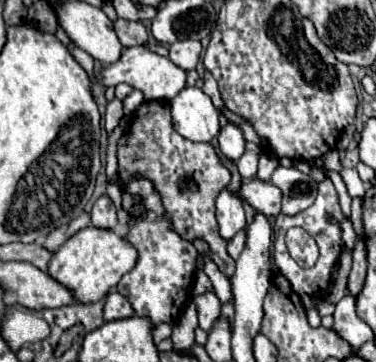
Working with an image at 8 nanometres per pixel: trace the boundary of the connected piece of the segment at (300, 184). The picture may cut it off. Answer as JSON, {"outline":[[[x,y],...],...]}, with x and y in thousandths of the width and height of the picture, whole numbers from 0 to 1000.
{"outline":[[[737,461],[721,483],[721,506],[747,522],[753,533],[753,566],[747,588],[753,594],[790,594],[811,583],[822,566],[832,566],[843,517],[827,517],[827,489],[790,472],[785,461]]]}

